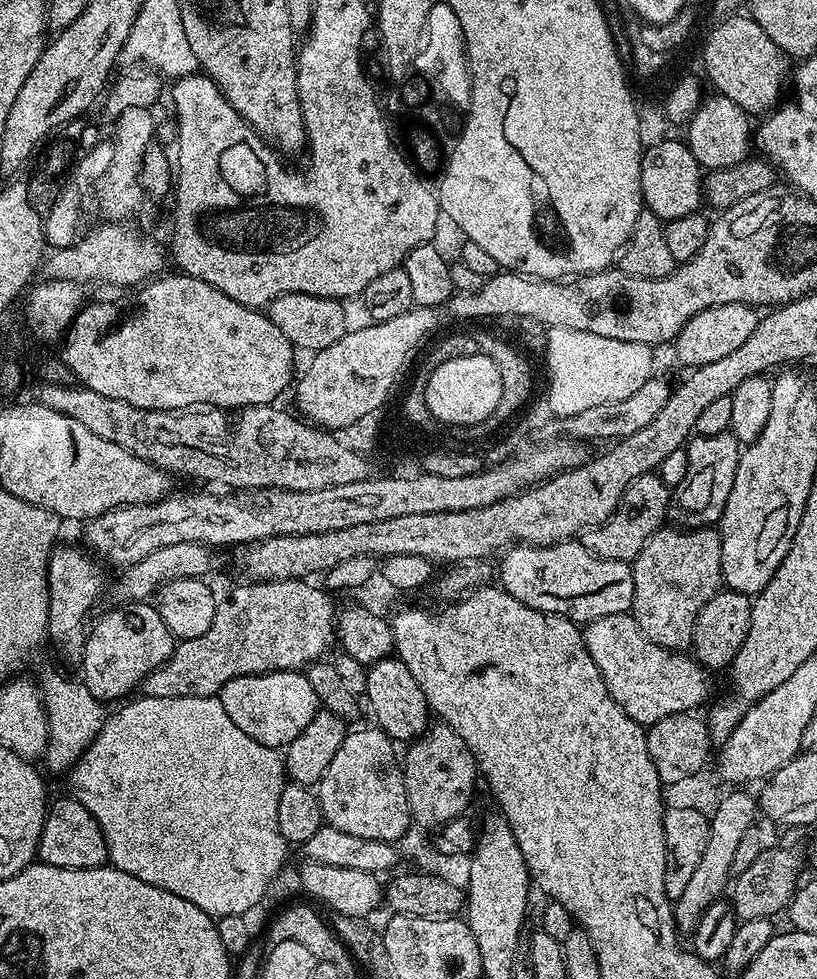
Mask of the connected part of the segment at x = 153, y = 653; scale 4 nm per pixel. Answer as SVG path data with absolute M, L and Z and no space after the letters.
M124 602L116 607L120 608L106 613L93 628L91 625L84 638L82 682L102 702L131 697L155 668L165 664L174 647L172 631L151 603Z

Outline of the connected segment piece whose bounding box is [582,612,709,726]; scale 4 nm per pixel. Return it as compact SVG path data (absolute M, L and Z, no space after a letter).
M628 612L606 614L606 618L590 620L583 625L582 631L586 650L590 650L590 658L594 658L594 666L598 666L606 682L606 690L610 690L610 698L614 698L614 702L622 706L626 715L634 718L634 722L641 726L657 724L662 718L679 712L692 712L707 698L709 673L701 668L691 655L680 650L663 648L646 639L638 622Z

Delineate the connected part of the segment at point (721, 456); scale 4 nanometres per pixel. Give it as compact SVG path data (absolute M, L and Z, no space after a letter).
M731 431L713 436L693 435L686 445L688 465L686 478L682 478L674 492L674 512L680 515L684 528L707 528L720 523L726 498L730 498L730 486L734 486L734 474L738 474L738 462L742 451L741 441Z

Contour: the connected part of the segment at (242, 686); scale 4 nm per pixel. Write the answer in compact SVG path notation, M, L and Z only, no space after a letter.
M263 672L261 676L235 676L226 682L219 692L226 714L230 714L234 726L250 734L254 742L262 742L277 750L294 742L318 711L316 695L307 675L298 672Z

